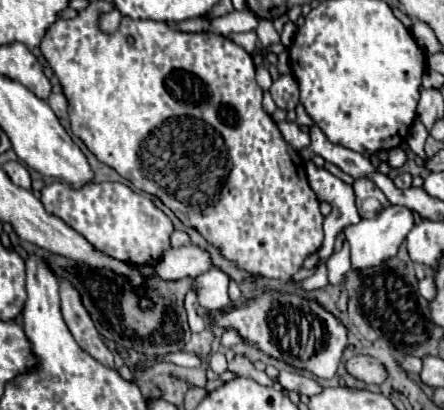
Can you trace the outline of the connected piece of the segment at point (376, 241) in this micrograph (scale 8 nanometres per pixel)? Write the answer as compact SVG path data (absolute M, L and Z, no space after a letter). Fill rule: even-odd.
M389 206L383 208L375 218L363 218L359 224L347 226L345 238L351 244L351 262L353 268L367 268L367 266L377 266L379 262L385 262L389 256L395 256L401 242L407 238L407 234L413 228L413 212L405 206Z

